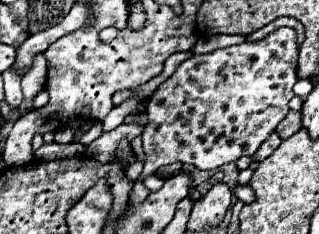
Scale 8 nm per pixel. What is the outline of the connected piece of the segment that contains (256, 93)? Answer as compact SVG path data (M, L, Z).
M279 27L261 41L245 41L207 55L189 57L147 101L149 123L143 131L143 151L147 161L143 177L153 175L159 167L171 163L191 163L201 171L215 171L239 157L255 155L261 143L269 139L289 113L289 101L295 95L293 85L297 81L297 57L297 33L291 27Z

